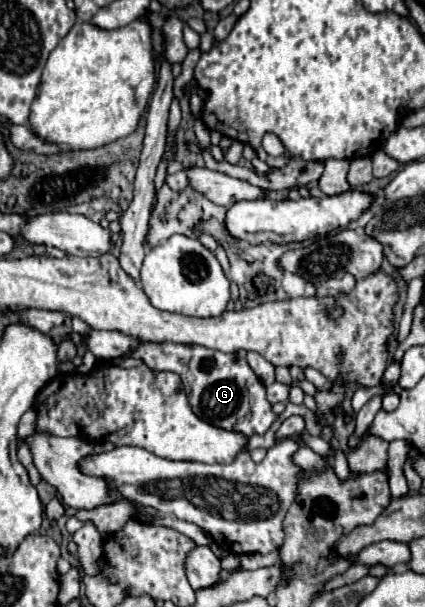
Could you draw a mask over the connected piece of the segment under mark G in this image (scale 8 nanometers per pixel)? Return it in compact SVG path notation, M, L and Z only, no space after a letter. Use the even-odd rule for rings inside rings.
M142 342L138 350L130 350L130 354L124 354L124 358L142 358L142 362L152 370L176 372L182 378L192 412L212 426L252 436L264 434L276 420L276 414L272 414L272 406L266 400L264 384L252 372L248 362L236 354L224 354L194 344Z

